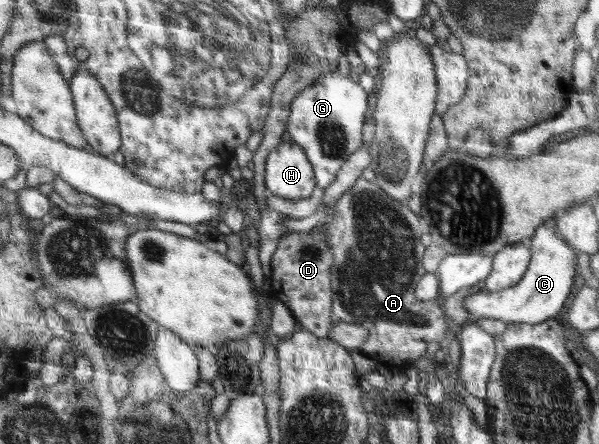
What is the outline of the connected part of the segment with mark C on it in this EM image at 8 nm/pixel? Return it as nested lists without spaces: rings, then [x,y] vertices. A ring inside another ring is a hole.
[[[557,215],[544,225],[540,225],[536,233],[528,240],[529,246],[533,249],[533,257],[521,281],[496,292],[481,289],[463,299],[463,307],[468,311],[471,319],[490,317],[491,319],[502,319],[508,324],[537,324],[557,315],[557,311],[565,305],[571,293],[577,263],[575,263],[576,249],[558,234],[556,219]]]

